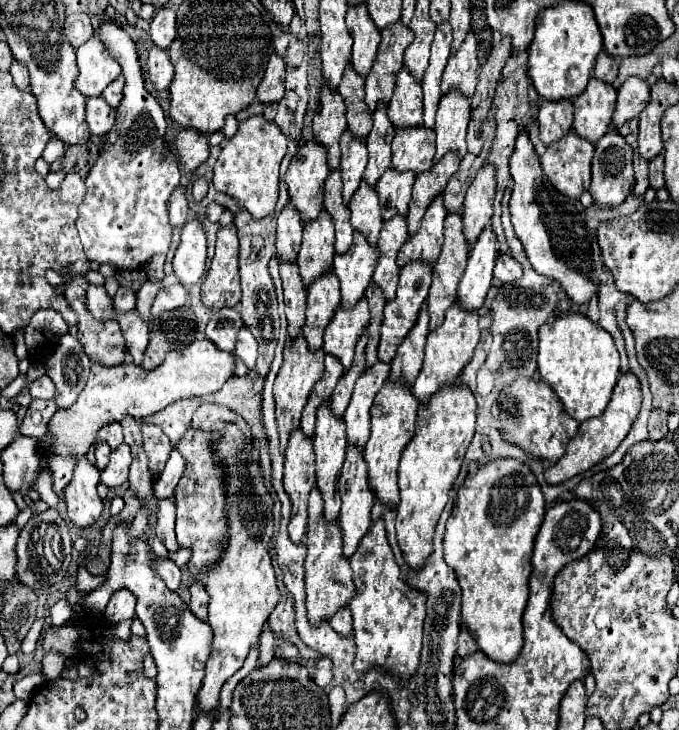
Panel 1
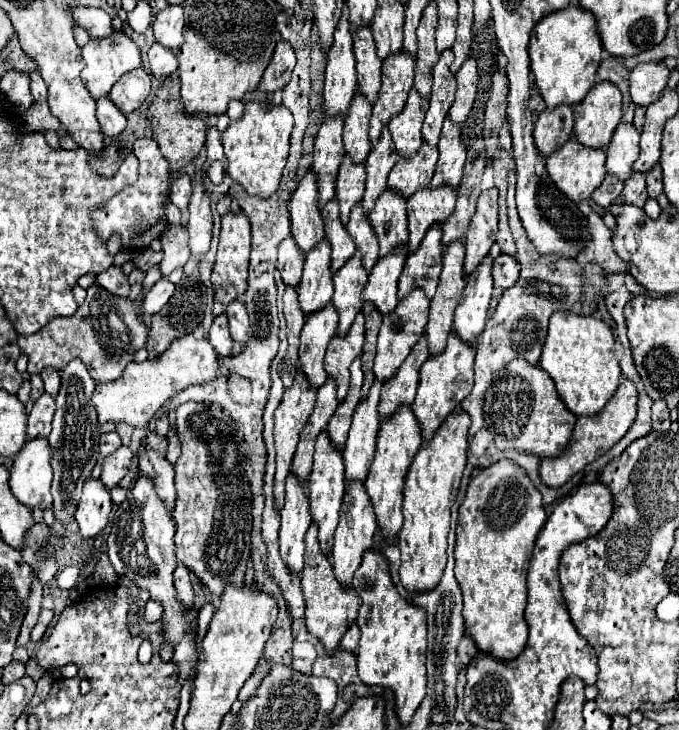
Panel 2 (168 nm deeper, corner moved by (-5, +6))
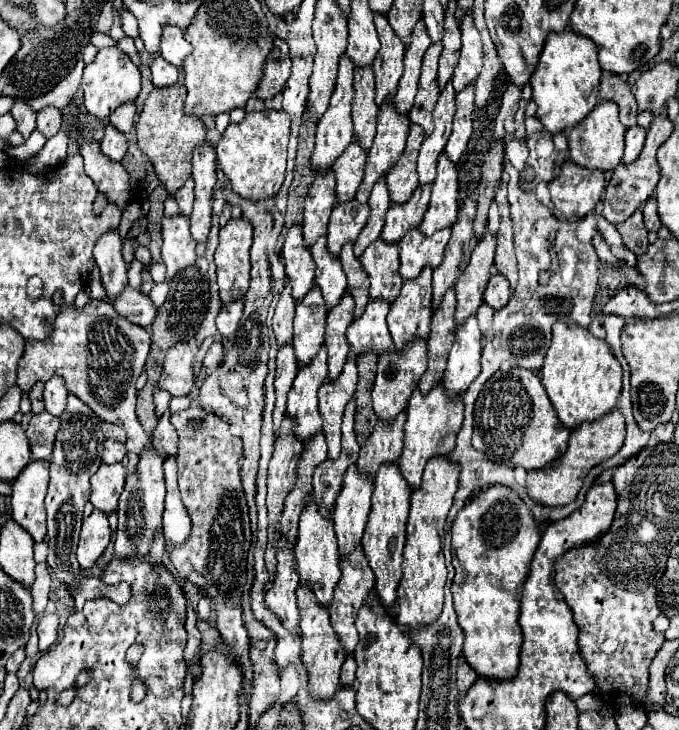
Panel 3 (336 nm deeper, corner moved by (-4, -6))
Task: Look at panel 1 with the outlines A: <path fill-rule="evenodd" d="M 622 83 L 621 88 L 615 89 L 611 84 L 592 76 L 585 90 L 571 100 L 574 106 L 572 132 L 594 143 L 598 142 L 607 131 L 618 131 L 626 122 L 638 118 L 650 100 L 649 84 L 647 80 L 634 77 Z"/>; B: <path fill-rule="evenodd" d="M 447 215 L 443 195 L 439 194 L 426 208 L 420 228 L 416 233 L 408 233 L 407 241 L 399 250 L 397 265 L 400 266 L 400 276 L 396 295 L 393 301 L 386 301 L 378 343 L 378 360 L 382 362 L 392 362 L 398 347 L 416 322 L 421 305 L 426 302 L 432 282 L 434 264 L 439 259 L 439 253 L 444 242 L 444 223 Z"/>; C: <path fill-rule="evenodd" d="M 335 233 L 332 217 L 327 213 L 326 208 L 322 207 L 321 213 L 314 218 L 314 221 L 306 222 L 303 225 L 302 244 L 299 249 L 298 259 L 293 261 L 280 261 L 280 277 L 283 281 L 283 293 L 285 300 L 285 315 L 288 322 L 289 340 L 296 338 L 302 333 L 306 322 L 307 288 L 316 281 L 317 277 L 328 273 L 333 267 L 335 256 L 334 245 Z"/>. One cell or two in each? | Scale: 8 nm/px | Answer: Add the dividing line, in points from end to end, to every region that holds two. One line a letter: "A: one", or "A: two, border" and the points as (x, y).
A: two, border (617, 89), (614, 110), (609, 124), (611, 129)
B: two, border (433, 265), (424, 260), (410, 260), (400, 267)
C: two, border (298, 259), (297, 268), (301, 282), (306, 288)

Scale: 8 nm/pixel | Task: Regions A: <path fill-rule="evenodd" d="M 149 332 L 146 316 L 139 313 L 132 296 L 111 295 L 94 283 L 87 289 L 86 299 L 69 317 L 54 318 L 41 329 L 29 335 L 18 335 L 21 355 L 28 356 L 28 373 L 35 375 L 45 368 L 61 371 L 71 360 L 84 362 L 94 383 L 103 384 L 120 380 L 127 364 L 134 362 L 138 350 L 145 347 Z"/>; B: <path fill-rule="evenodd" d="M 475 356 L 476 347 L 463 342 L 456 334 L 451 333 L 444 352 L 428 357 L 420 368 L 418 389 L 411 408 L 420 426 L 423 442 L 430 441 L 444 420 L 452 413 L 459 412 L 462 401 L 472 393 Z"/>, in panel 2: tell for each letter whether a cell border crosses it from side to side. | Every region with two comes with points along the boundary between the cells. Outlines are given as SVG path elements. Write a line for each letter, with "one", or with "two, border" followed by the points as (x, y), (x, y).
A: one
B: one

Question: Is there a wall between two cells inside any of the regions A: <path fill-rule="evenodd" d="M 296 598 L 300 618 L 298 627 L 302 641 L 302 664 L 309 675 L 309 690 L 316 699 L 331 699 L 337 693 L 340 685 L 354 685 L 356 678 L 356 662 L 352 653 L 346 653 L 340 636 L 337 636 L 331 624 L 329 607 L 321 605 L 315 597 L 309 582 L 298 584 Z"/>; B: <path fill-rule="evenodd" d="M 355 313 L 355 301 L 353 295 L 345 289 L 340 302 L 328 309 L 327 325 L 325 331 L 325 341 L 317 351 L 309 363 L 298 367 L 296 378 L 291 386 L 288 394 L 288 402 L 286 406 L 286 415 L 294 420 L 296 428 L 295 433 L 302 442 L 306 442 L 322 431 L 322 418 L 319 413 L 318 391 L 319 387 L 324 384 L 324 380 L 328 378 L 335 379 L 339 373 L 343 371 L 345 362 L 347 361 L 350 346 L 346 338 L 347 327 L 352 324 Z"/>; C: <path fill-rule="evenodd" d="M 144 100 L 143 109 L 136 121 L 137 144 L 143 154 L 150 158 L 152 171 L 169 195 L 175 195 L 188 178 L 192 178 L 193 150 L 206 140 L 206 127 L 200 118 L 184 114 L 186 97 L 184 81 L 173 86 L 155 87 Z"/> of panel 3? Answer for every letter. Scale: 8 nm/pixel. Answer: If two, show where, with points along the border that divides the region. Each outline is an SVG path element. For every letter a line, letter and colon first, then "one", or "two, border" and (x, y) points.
A: two, border (347, 654), (339, 670), (340, 684)
B: two, border (324, 342), (327, 348), (328, 376)
C: one

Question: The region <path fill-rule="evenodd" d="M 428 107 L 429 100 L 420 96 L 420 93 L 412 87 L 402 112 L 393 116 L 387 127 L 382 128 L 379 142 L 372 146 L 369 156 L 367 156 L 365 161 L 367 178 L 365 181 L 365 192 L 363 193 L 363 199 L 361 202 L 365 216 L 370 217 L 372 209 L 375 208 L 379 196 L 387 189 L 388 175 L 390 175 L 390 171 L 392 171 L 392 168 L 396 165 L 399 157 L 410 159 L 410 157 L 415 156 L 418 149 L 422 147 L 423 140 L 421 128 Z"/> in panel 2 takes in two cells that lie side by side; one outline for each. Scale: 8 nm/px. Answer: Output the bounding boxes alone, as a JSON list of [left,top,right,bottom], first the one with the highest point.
[[387,87,429,159],[361,127,398,217]]

